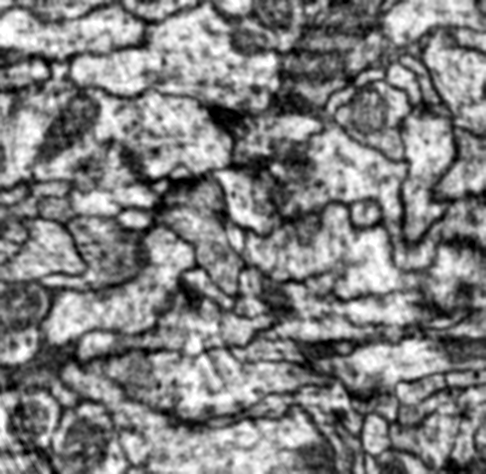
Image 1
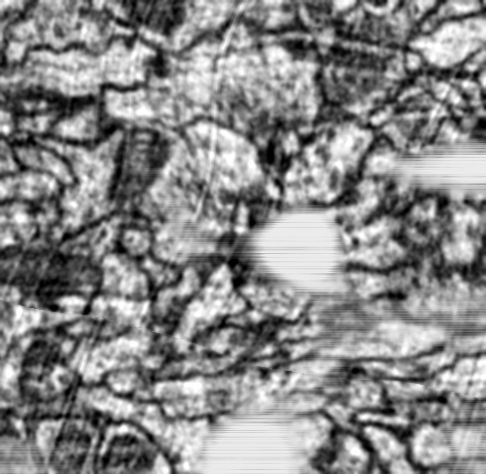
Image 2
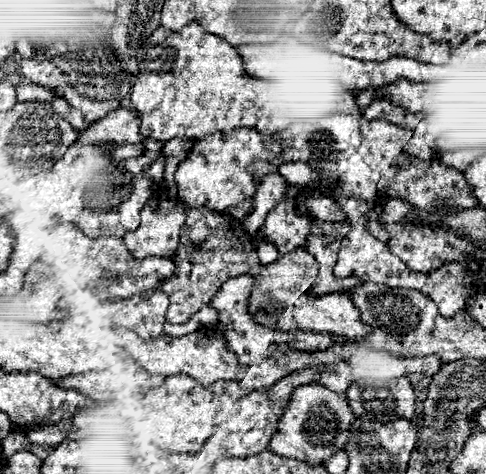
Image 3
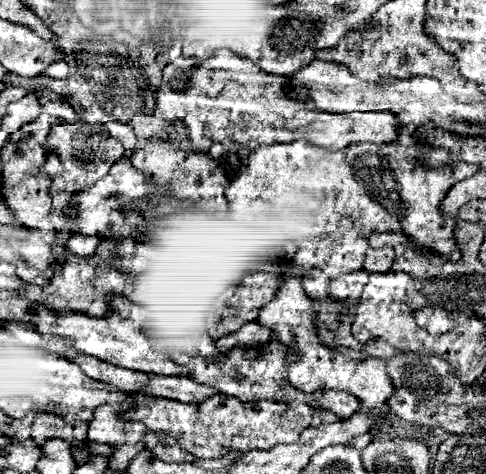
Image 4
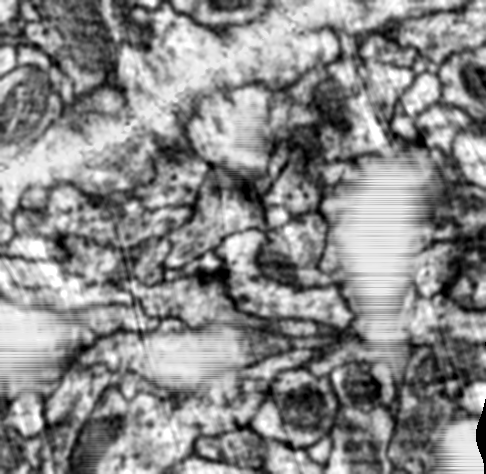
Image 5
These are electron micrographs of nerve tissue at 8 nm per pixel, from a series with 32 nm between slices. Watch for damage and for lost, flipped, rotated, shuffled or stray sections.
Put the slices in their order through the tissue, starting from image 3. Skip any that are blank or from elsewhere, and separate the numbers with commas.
3, 5, 1, 4, 2

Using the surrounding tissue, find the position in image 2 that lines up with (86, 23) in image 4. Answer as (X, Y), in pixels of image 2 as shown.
(389, 8)

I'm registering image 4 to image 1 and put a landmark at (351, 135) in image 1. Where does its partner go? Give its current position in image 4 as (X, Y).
(105, 173)

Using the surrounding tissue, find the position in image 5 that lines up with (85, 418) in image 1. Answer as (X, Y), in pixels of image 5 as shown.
(306, 382)

